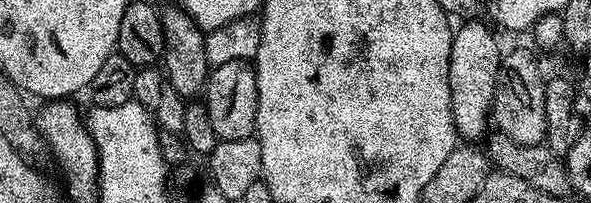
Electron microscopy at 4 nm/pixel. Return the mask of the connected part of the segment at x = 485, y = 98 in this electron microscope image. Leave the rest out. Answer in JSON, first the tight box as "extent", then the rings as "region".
{"extent":[449,21,501,141],"region":[[[463,21],[454,28],[449,53],[449,89],[453,101],[455,130],[464,140],[479,141],[488,134],[495,106],[501,50],[495,35],[482,21]]]}

